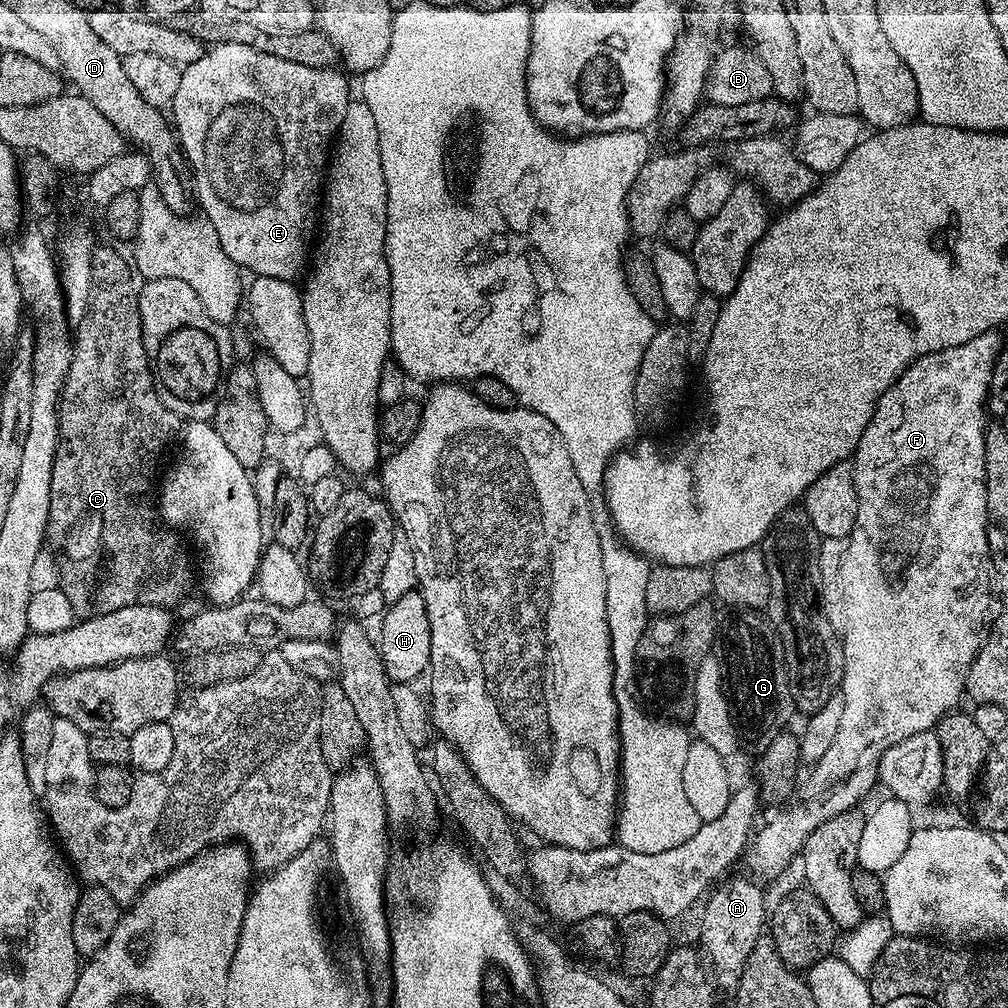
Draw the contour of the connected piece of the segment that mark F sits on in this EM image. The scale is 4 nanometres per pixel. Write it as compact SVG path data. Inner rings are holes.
M996 330L983 332L982 334L978 334L978 338L970 338L968 342L962 342L962 346L950 346L946 350L938 350L934 354L926 354L922 358L915 360L914 363L912 363L912 365L909 366L895 382L893 382L890 386L890 390L886 390L886 394L882 394L882 398L878 402L878 406L874 410L874 414L870 418L870 422L866 426L866 430L858 442L855 453L851 457L850 463L852 465L852 477L854 478L854 490L858 494L858 518L854 522L854 530L847 538L847 563L844 563L843 571L838 575L838 584L840 581L840 604L844 607L844 622L842 618L842 633L844 635L844 676L841 678L841 682L838 687L838 693L843 701L842 718L839 719L838 734L835 735L834 742L830 743L829 750L826 754L823 754L820 761L811 765L810 770L812 770L812 773L809 774L808 781L805 782L804 788L797 787L791 799L789 799L787 803L781 807L785 808L782 809L781 812L773 818L773 820L766 821L764 825L761 823L758 831L751 837L748 847L744 850L742 864L745 864L745 866L749 868L747 871L751 873L753 877L761 878L760 876L765 876L766 879L772 880L775 876L782 875L783 872L787 870L788 863L790 863L795 856L797 859L797 857L803 853L804 840L806 838L810 838L810 834L814 834L814 830L818 830L818 826L822 826L822 822L826 822L826 818L834 818L834 814L842 814L846 810L856 808L857 805L860 804L858 803L859 800L862 799L872 787L877 787L880 755L883 754L883 752L890 750L890 746L894 746L906 738L910 738L911 736L920 736L924 732L933 731L936 725L939 724L940 719L942 719L943 716L948 715L949 712L953 711L953 709L959 705L956 703L958 703L960 699L965 699L965 684L967 682L968 671L971 668L971 664L975 660L975 656L978 655L980 648L987 639L989 631L994 623L994 596L993 593L992 596L988 593L988 572L990 576L990 564L988 561L990 556L988 550L988 530L990 527L990 517L988 514L988 503L986 502L986 432L990 427L990 421L988 421L987 414L984 413L984 399L989 399L990 396L990 389L992 387L992 371L996 365L996 359L1000 353L1000 345L1002 343L1002 337L999 336L1000 334L1001 333Z

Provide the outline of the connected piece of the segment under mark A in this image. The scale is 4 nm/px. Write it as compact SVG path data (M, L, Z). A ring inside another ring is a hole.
M744 876L738 877L737 880L725 879L717 883L707 897L708 905L705 906L704 917L700 920L698 944L710 965L717 989L736 989L742 978L742 970L746 966L746 958L750 958L750 950L754 950L756 943L762 939L763 932L760 931L763 928L765 931L766 928L764 892L756 885L759 883L755 879Z

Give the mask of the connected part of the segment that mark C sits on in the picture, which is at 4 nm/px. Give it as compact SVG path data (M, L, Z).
M96 246L93 250L92 257L90 258L90 290L89 290L89 304L88 309L85 312L85 316L82 318L80 324L75 325L74 335L72 336L72 361L70 362L70 370L66 374L64 379L64 388L60 392L60 441L56 445L56 457L52 463L52 477L50 478L50 514L48 515L48 531L46 533L46 544L50 549L60 555L60 562L58 560L58 569L60 571L60 583L59 587L62 588L70 600L70 605L73 606L75 615L80 618L87 618L90 616L101 616L102 614L110 614L110 610L122 610L122 606L134 606L135 604L145 604L146 606L158 606L159 608L165 606L173 606L188 592L188 587L192 584L192 576L194 580L194 564L188 561L188 552L184 549L184 544L179 540L181 537L177 535L175 531L165 530L162 527L162 521L158 515L157 505L154 503L154 484L152 488L152 471L156 468L156 453L163 450L168 443L172 440L172 435L177 435L178 429L181 427L182 421L179 416L176 416L171 410L166 407L160 400L160 395L156 393L154 387L154 373L151 364L148 362L148 356L144 352L144 335L142 334L142 318L140 317L140 311L138 310L138 288L134 283L132 285L132 276L134 277L133 269L124 261L124 256L116 248L102 248L102 246Z

